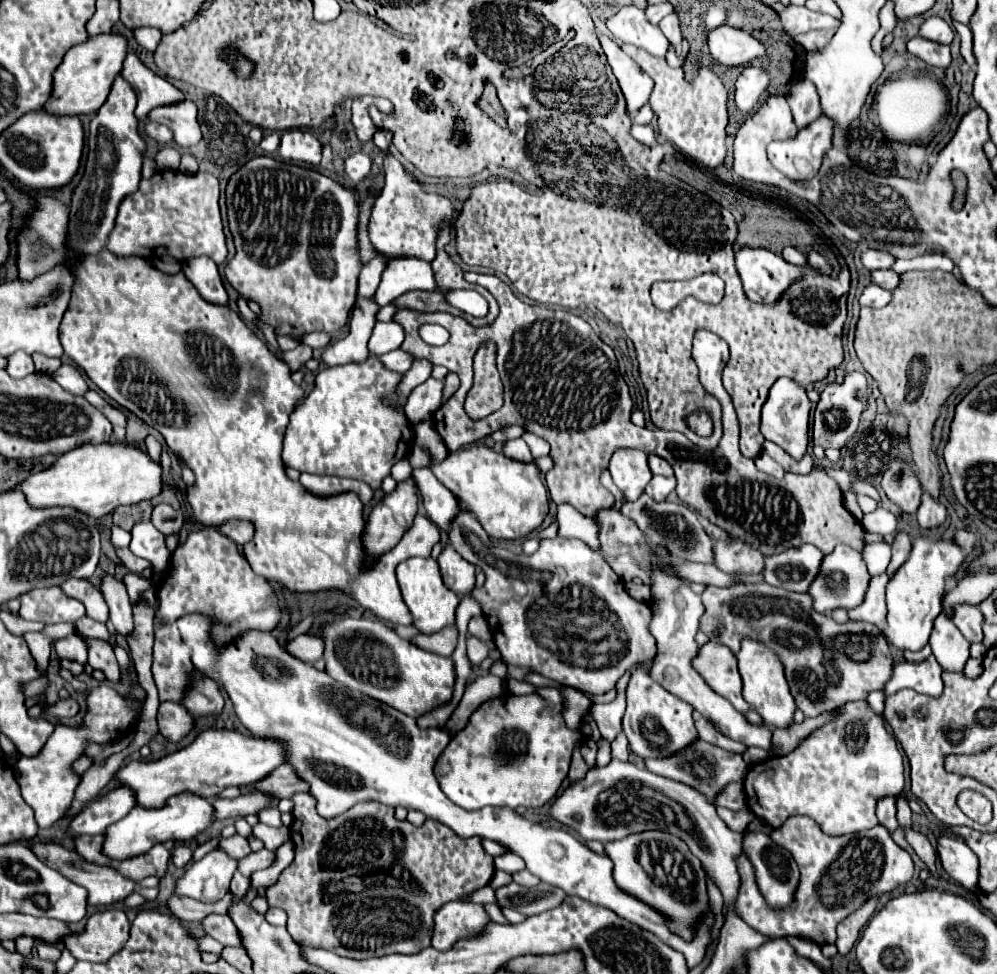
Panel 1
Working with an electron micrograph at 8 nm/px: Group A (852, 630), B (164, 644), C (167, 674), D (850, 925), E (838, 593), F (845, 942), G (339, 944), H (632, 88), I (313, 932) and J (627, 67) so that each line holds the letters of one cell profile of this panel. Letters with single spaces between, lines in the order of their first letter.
A
B C
D F
E
G I
H J

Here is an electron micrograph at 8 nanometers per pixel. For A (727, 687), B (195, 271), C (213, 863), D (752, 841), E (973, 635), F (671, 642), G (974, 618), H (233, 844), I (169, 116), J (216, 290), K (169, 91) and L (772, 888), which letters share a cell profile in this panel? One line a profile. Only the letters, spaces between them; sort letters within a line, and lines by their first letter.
A
B J
C
D L
E G
F
H
I
K

